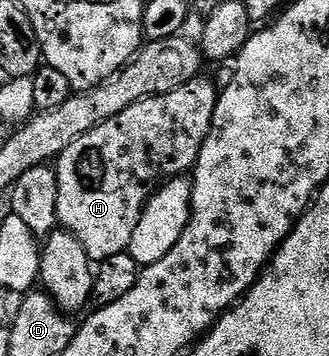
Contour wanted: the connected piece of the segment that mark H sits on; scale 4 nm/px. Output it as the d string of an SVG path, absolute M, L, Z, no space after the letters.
M206 75L196 76L184 83L184 87L168 91L168 95L156 95L140 103L132 103L128 111L120 111L120 115L100 123L100 127L76 139L72 147L58 156L58 224L65 232L80 239L80 247L84 247L91 262L112 259L112 255L127 252L142 218L142 209L150 200L152 191L157 190L167 179L181 177L193 170L194 164L198 162L200 147L212 127L212 115L216 111L219 92L219 86L214 86Z

